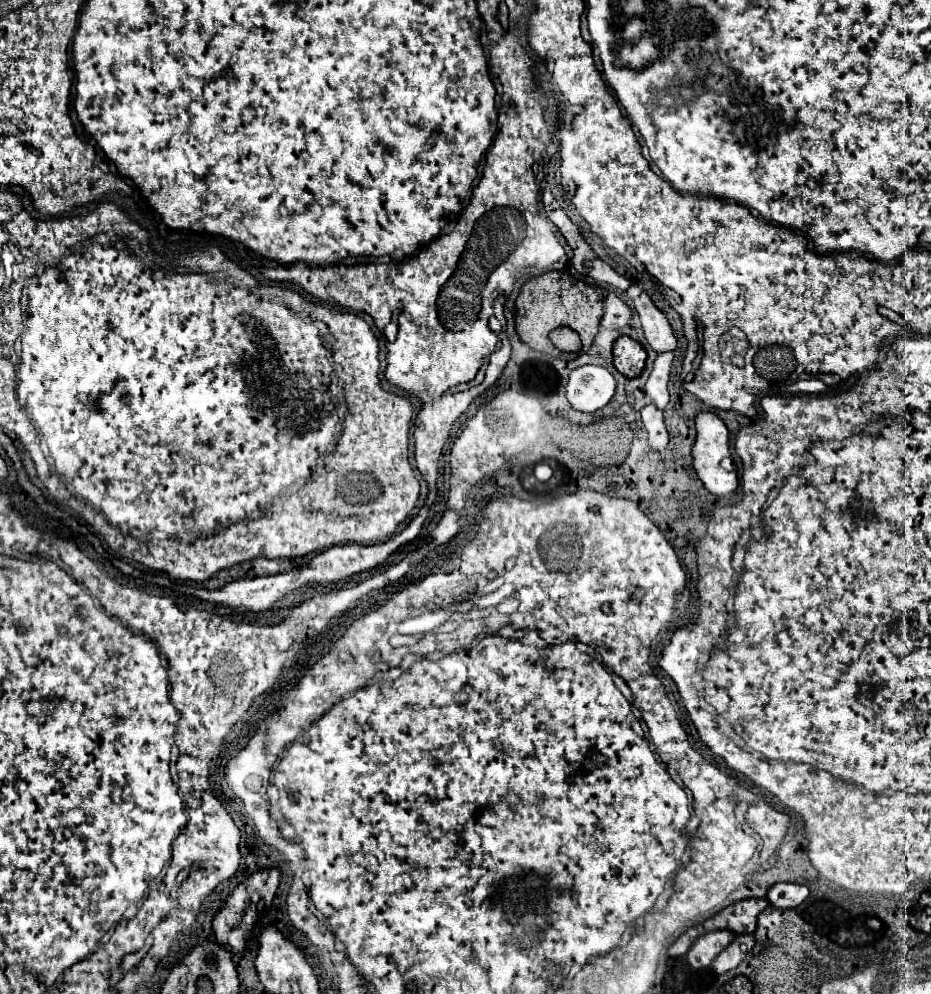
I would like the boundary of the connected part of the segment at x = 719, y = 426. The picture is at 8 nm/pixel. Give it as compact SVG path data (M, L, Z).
M698 413L696 417L696 443L692 447L692 455L694 455L694 469L698 473L698 479L704 483L704 487L720 497L720 499L730 499L734 497L736 489L738 489L738 475L736 469L730 467L728 459L732 461L732 453L730 453L730 439L728 439L728 429L722 423L722 419L714 413Z

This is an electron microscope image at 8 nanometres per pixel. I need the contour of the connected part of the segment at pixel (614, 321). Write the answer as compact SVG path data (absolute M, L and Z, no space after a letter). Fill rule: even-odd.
M610 293L604 301L604 315L602 315L602 325L606 329L622 329L630 321L630 307L620 301L614 293Z

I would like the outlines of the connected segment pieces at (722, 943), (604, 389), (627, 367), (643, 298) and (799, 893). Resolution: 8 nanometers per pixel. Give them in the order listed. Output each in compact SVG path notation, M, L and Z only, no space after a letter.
M710 931L702 937L698 937L698 941L690 947L690 953L686 955L688 965L692 969L704 969L708 967L720 951L724 951L732 941L734 941L734 933L730 931Z
M582 365L570 373L566 385L566 399L576 411L594 413L608 405L614 397L616 379L612 373L598 365Z
M620 335L618 341L614 343L614 367L628 379L632 377L638 377L644 369L644 361L646 361L646 351L644 347L626 337L626 335Z
M632 285L626 291L626 297L634 303L640 321L642 321L642 329L644 329L644 337L646 341L652 345L652 349L656 353L664 353L664 351L674 351L676 349L676 337L672 335L670 323L668 319L658 311L658 307L650 301L650 297L638 287Z
M778 883L774 885L766 899L770 901L772 907L776 909L794 909L798 907L806 897L810 895L806 885L796 885L796 883Z

